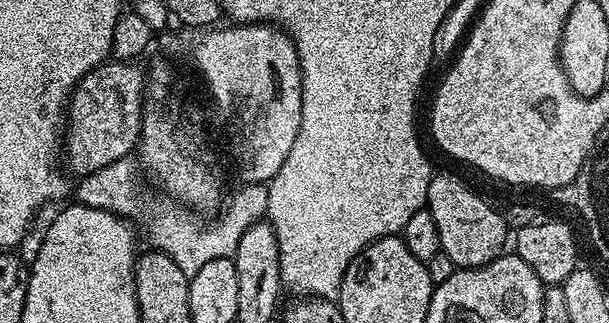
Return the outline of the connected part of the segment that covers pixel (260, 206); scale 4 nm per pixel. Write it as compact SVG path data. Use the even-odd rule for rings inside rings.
M244 183L231 197L226 199L224 206L215 217L206 219L206 223L198 213L179 204L174 199L167 198L157 210L151 214L143 234L148 242L147 246L154 251L163 252L167 257L174 259L181 272L190 278L208 262L217 258L234 259L237 246L244 234L256 223L265 217L268 208L267 184Z

